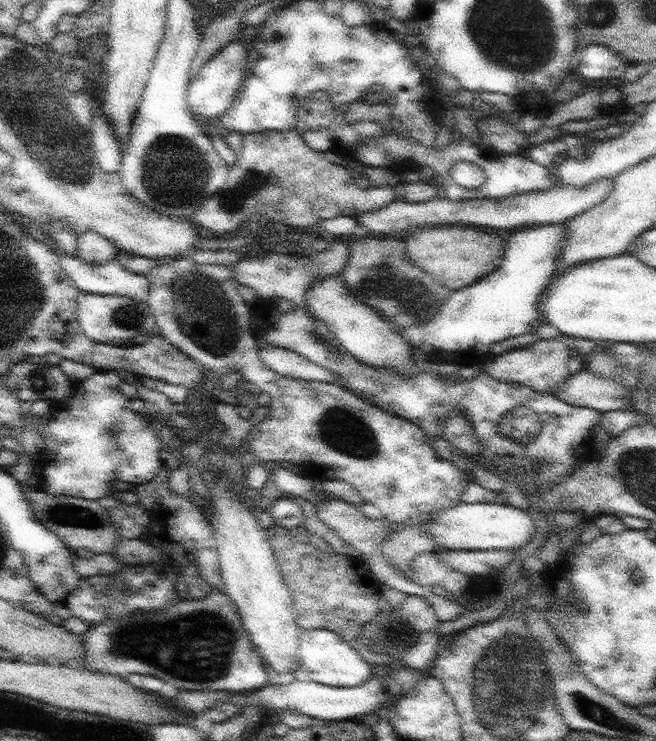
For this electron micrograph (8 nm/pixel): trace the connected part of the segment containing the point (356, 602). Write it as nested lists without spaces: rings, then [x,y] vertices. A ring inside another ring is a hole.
[[[275,524],[266,531],[284,582],[292,593],[300,628],[326,629],[340,634],[373,665],[366,645],[358,642],[358,634],[362,632],[364,623],[380,612],[378,601],[382,598],[381,585],[373,576],[372,570],[368,570],[364,562],[354,557],[337,554],[333,548],[328,551],[318,550],[311,543],[298,540],[283,526]]]

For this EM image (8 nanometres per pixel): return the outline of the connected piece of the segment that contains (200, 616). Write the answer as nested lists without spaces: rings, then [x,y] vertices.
[[[211,588],[200,600],[188,598],[155,612],[133,614],[126,618],[107,618],[94,628],[90,628],[83,635],[85,668],[118,674],[123,679],[134,673],[152,674],[164,681],[164,691],[168,693],[171,690],[204,690],[204,688],[230,693],[253,692],[266,686],[269,677],[264,667],[263,656],[254,650],[251,638],[248,638],[248,634],[240,626],[242,620],[231,597],[226,592],[222,594]]]

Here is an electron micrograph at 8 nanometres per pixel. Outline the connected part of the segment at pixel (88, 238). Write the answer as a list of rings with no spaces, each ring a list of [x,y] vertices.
[[[88,230],[78,235],[76,258],[89,264],[104,264],[116,258],[115,244],[102,234]]]

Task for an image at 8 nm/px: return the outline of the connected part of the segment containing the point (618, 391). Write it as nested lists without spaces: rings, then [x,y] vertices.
[[[582,365],[582,372],[578,371],[575,375],[572,375],[562,387],[556,387],[554,392],[557,398],[562,401],[572,404],[576,407],[591,407],[598,410],[600,413],[610,412],[610,411],[624,411],[630,408],[632,404],[632,397],[630,397],[629,392],[622,386],[617,380],[612,380],[608,378],[600,378],[599,376],[594,376],[591,372]]]

